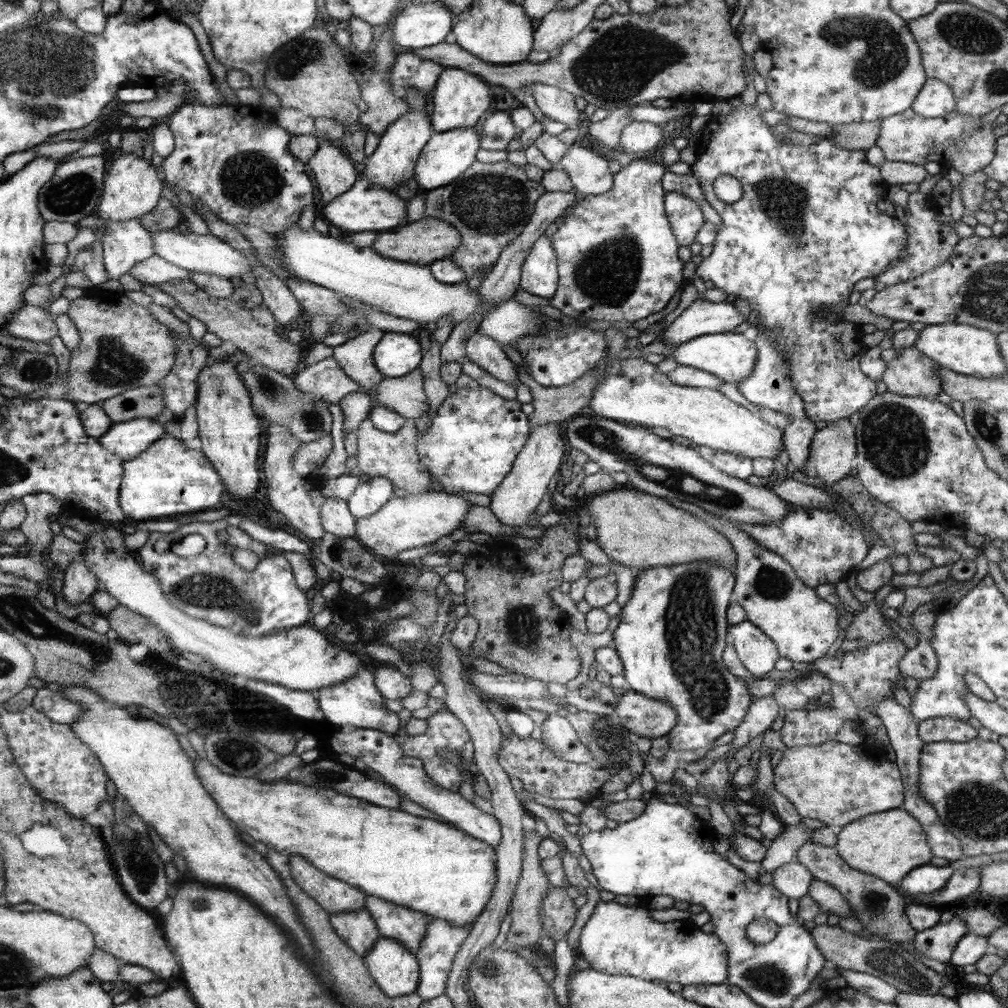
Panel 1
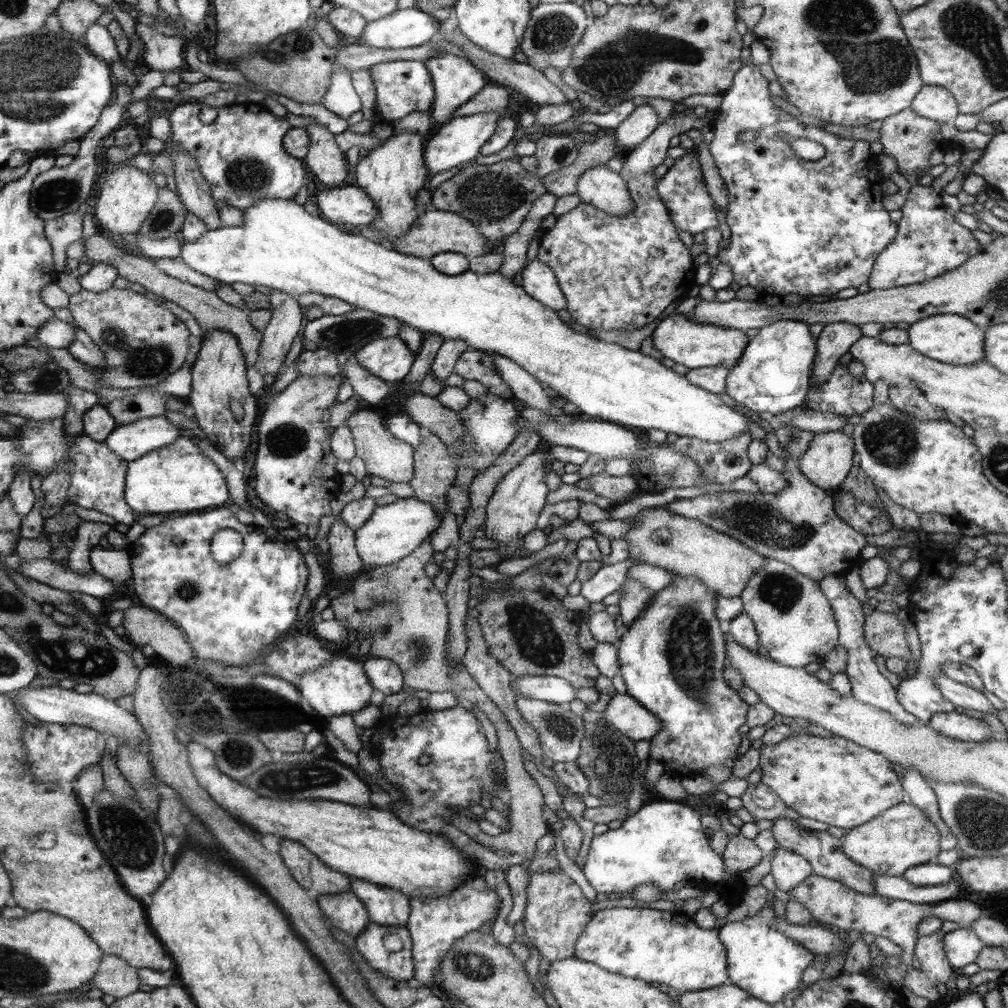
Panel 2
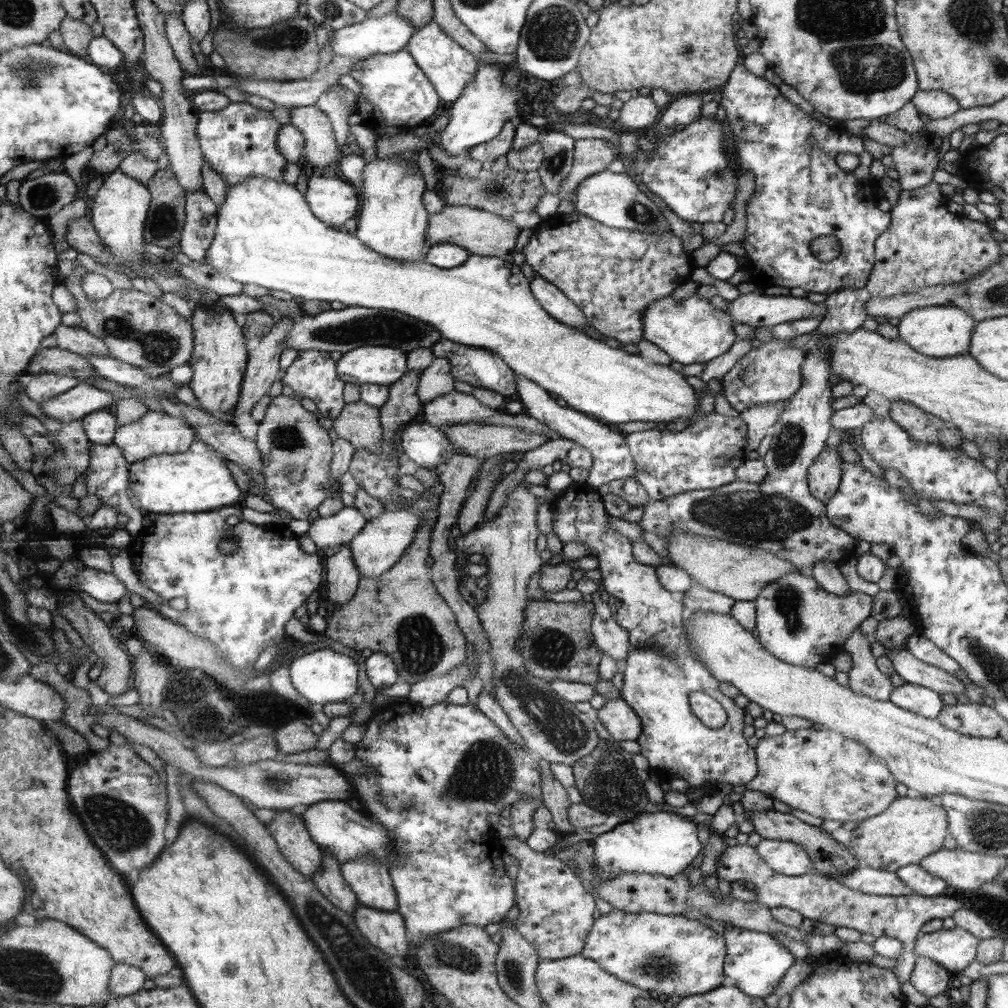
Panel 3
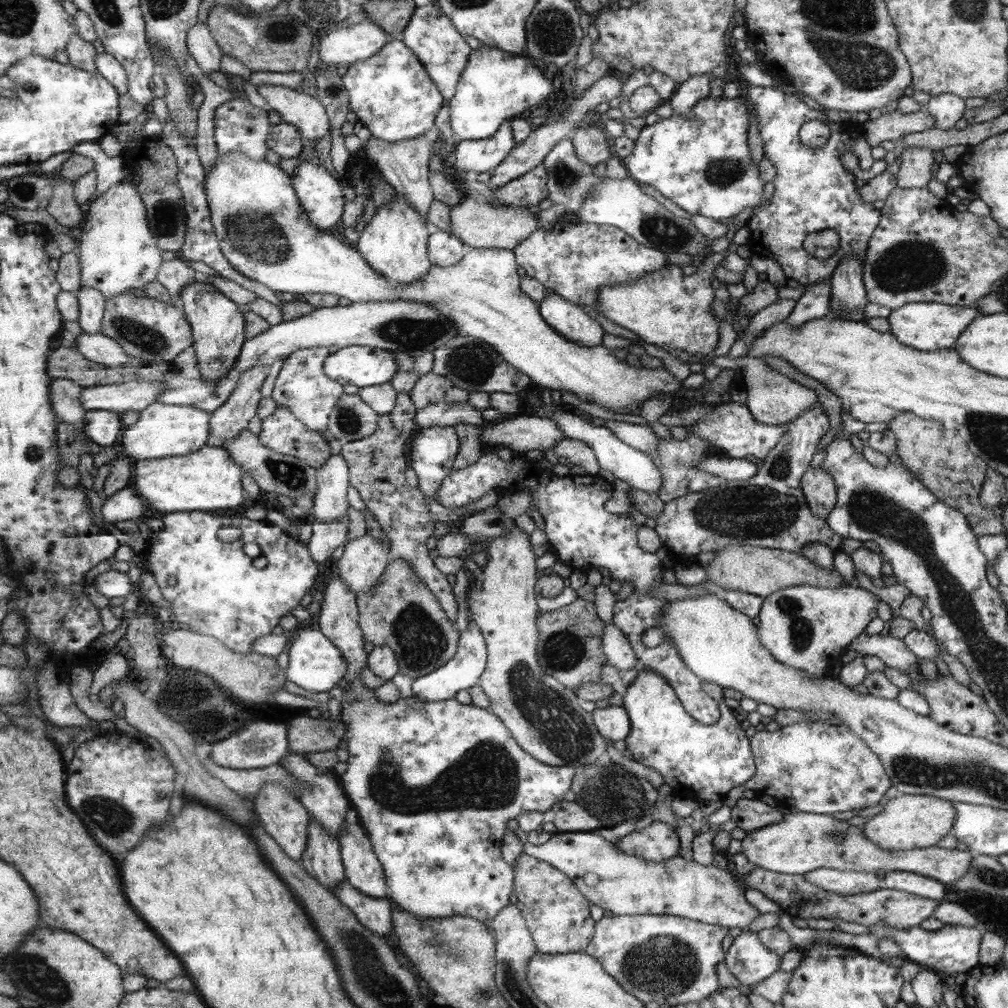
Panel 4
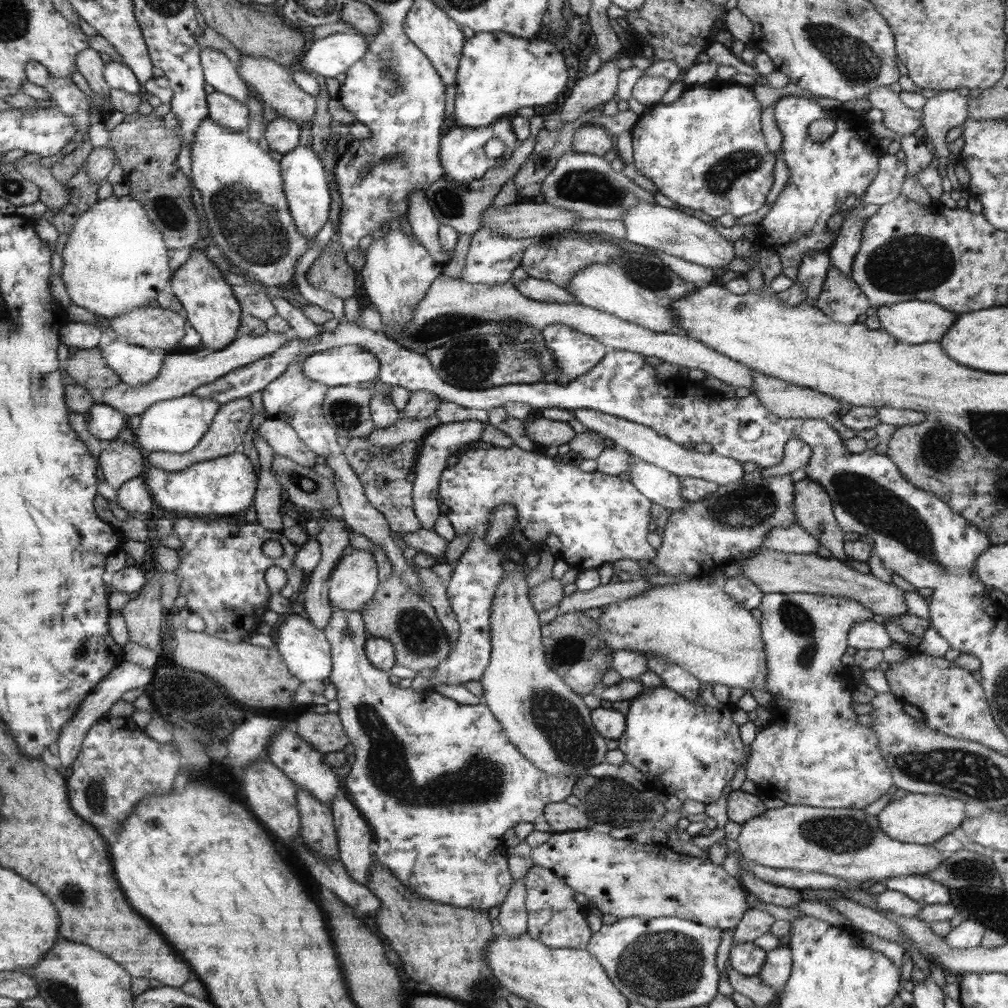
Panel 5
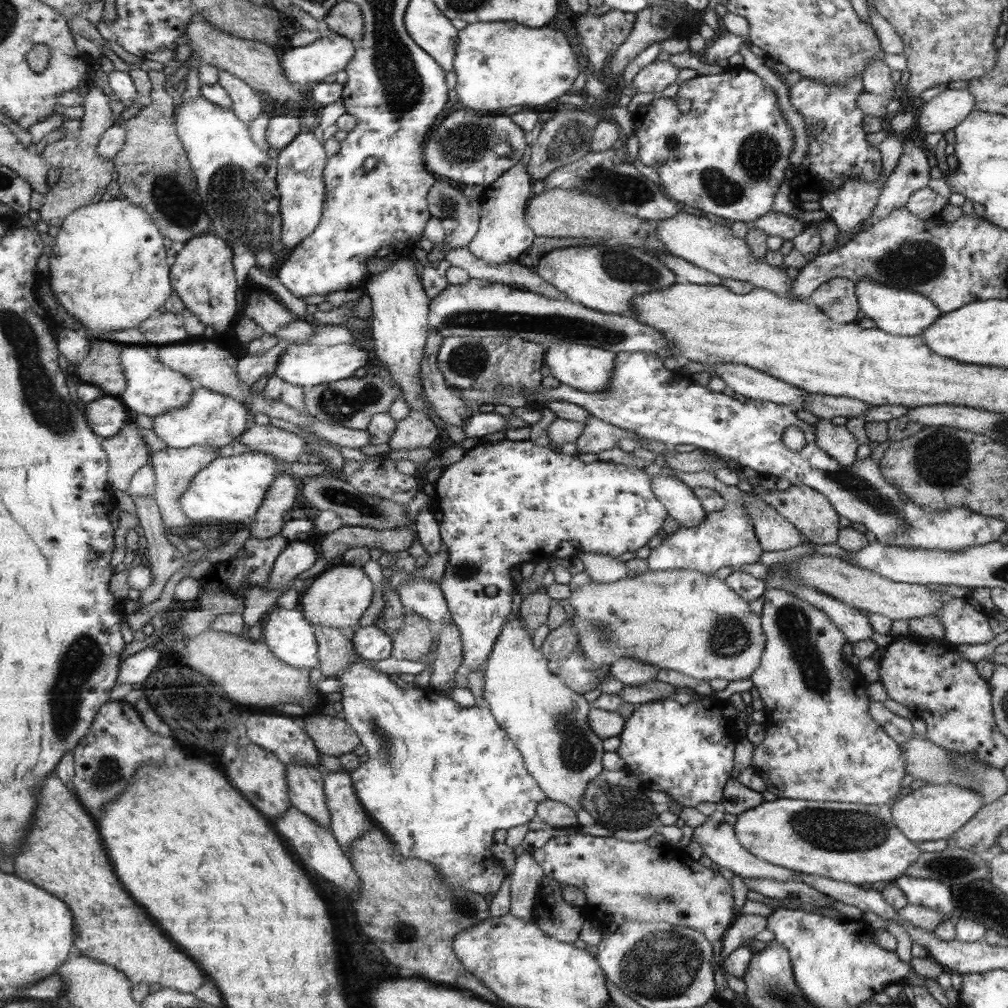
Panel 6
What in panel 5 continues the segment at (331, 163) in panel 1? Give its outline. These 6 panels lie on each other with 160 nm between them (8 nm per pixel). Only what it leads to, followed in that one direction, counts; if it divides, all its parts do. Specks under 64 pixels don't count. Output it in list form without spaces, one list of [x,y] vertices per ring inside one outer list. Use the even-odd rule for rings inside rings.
[[[241,54],[239,59],[238,74],[245,80],[254,96],[265,106],[274,108],[280,117],[286,117],[299,124],[311,120],[316,112],[316,96],[308,94],[301,86],[298,86],[292,70],[268,57]]]

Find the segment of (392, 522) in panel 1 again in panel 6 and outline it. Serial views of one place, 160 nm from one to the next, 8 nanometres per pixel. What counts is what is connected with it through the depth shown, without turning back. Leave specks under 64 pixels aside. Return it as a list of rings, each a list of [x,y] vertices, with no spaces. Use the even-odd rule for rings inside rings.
[[[340,562],[332,565],[317,576],[305,593],[301,594],[299,608],[313,627],[328,626],[334,629],[352,630],[359,627],[360,619],[374,596],[374,584],[363,567]]]

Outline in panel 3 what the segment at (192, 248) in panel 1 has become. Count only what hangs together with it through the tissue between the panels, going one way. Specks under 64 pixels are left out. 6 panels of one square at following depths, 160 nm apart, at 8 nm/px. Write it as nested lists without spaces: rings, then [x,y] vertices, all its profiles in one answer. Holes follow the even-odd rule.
[[[260,177],[250,178],[241,185],[227,186],[226,202],[222,202],[217,211],[214,240],[204,263],[242,285],[254,284],[270,291],[286,292],[298,301],[338,301],[346,307],[397,310],[423,320],[439,330],[446,340],[482,347],[501,355],[517,375],[533,379],[552,396],[562,398],[571,409],[582,411],[582,414],[613,427],[638,421],[668,424],[680,418],[688,419],[690,426],[705,416],[695,411],[700,398],[695,395],[695,389],[686,383],[682,372],[668,365],[649,364],[641,355],[612,348],[604,340],[594,339],[583,331],[558,322],[537,301],[529,281],[521,272],[519,261],[511,263],[500,257],[469,255],[464,264],[442,268],[424,260],[402,262],[388,258],[370,250],[355,233],[322,223],[313,214],[302,192],[285,181]]]

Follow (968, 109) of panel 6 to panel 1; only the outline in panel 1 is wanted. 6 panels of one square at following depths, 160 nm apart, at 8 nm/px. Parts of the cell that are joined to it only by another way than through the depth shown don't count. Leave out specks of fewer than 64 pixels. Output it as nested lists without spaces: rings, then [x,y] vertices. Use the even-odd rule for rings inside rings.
[[[929,78],[914,99],[911,109],[924,118],[940,118],[957,110],[953,90],[935,78]]]

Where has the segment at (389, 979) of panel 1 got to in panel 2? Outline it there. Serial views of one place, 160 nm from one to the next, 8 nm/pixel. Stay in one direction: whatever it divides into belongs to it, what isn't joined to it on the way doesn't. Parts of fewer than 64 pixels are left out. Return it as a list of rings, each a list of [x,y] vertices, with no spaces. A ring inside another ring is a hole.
[[[371,919],[370,926],[356,938],[356,950],[386,977],[397,981],[412,981],[416,976],[416,963],[413,961],[412,935],[406,927],[376,924]],[[398,934],[403,948],[390,952],[384,946],[384,936]]]

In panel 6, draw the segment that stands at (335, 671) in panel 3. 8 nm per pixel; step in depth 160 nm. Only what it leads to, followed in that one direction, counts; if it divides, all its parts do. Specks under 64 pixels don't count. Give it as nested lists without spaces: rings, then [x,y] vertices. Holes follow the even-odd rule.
[[[272,606],[266,613],[266,618],[260,621],[264,642],[282,662],[299,669],[311,670],[320,666],[320,646],[317,642],[313,624],[305,618],[304,612],[298,609],[287,609]]]

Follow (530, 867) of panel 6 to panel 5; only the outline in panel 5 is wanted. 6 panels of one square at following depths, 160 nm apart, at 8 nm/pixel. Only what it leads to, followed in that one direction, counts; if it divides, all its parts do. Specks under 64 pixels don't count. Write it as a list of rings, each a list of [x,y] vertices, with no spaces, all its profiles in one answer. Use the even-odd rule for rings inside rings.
[[[524,878],[515,880],[513,888],[509,890],[508,897],[500,905],[500,912],[497,917],[499,924],[497,933],[513,937],[527,932],[526,893]]]

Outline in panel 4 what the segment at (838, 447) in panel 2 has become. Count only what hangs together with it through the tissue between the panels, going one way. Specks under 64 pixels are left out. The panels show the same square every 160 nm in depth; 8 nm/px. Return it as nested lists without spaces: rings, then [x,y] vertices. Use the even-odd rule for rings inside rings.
[[[810,467],[801,481],[801,489],[813,514],[828,519],[837,503],[837,488],[832,475],[825,467]]]

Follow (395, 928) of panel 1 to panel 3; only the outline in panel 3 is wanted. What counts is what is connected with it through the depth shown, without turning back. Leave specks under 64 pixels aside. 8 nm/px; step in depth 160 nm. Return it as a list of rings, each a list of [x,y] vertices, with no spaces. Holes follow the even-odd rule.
[[[368,855],[346,861],[340,865],[341,873],[344,875],[345,881],[349,883],[355,891],[361,904],[381,911],[398,910],[399,900],[397,897],[397,891],[393,886],[388,866],[380,861],[377,861],[374,857],[369,857]]]

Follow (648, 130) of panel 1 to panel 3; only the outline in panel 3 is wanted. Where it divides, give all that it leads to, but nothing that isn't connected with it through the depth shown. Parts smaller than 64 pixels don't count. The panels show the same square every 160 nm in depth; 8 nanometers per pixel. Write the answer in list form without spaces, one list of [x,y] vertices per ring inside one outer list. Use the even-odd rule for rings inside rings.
[[[639,94],[624,103],[617,123],[630,133],[647,133],[657,122],[658,114],[660,114],[660,108],[654,99],[650,95]]]

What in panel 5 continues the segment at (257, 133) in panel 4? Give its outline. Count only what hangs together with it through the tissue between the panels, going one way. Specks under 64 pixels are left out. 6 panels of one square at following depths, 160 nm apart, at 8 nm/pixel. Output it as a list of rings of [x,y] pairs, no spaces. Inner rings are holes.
[[[214,91],[208,95],[209,118],[222,126],[246,133],[252,117],[246,103],[238,102],[230,95]]]

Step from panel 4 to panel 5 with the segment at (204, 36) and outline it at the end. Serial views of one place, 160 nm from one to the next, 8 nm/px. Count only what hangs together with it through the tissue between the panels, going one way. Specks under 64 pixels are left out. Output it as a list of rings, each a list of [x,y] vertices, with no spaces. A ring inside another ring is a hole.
[[[209,46],[201,47],[201,63],[205,69],[206,82],[211,84],[216,91],[230,95],[237,99],[238,102],[248,102],[249,96],[254,95],[245,80],[238,74],[237,66],[230,61],[230,58],[217,48],[210,48]]]

